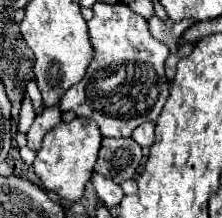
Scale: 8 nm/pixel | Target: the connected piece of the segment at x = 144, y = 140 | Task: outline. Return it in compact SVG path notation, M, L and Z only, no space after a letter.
M143 123L139 125L131 135L141 147L151 147L155 141L155 123Z

